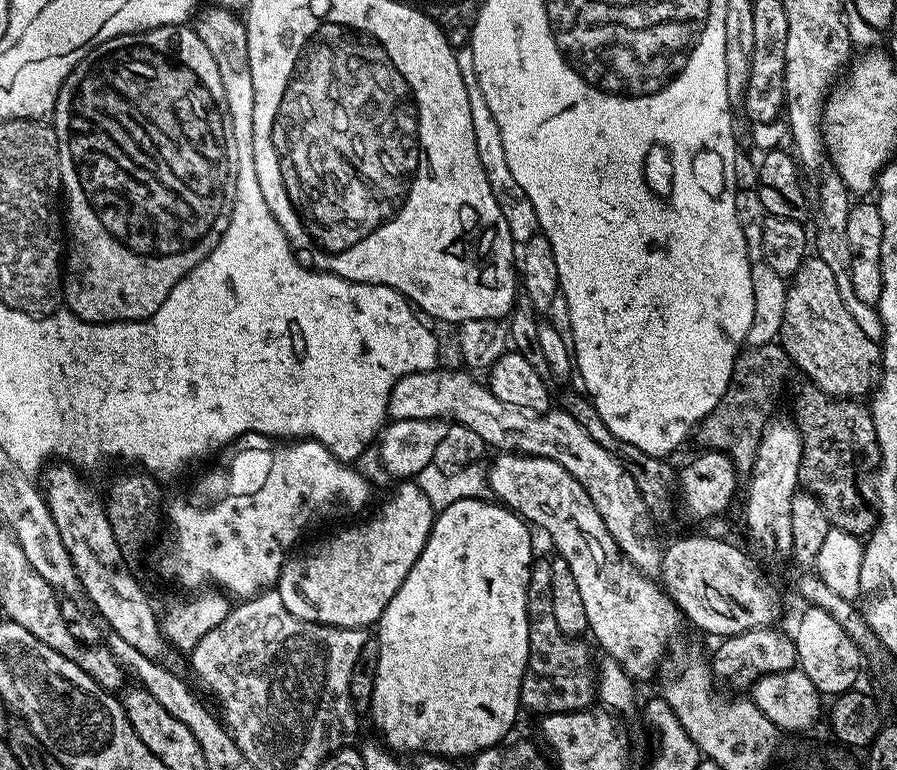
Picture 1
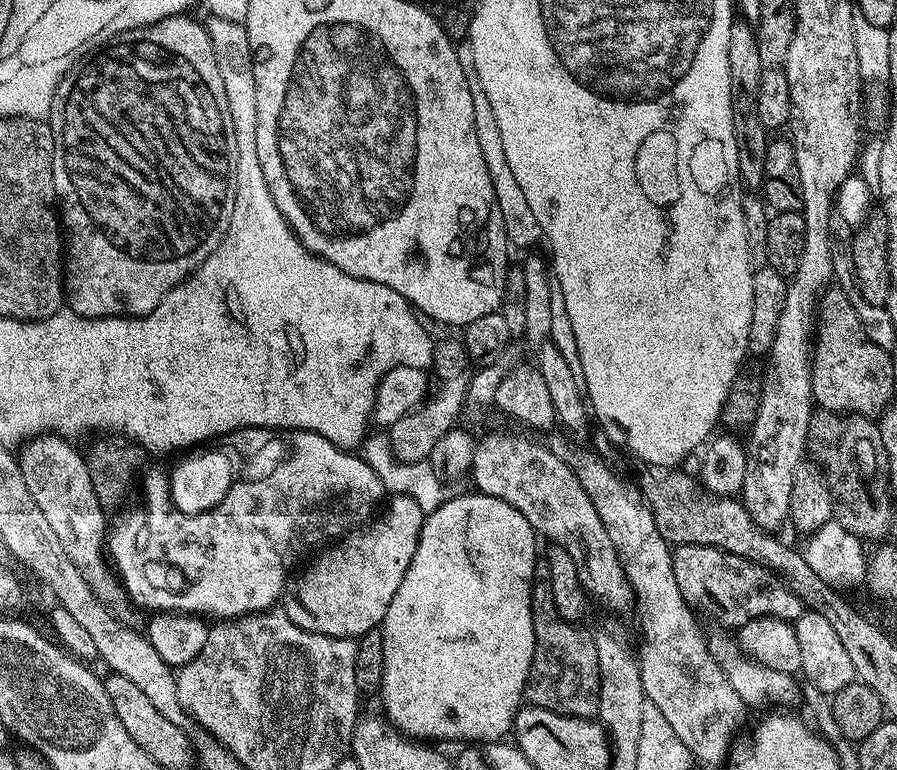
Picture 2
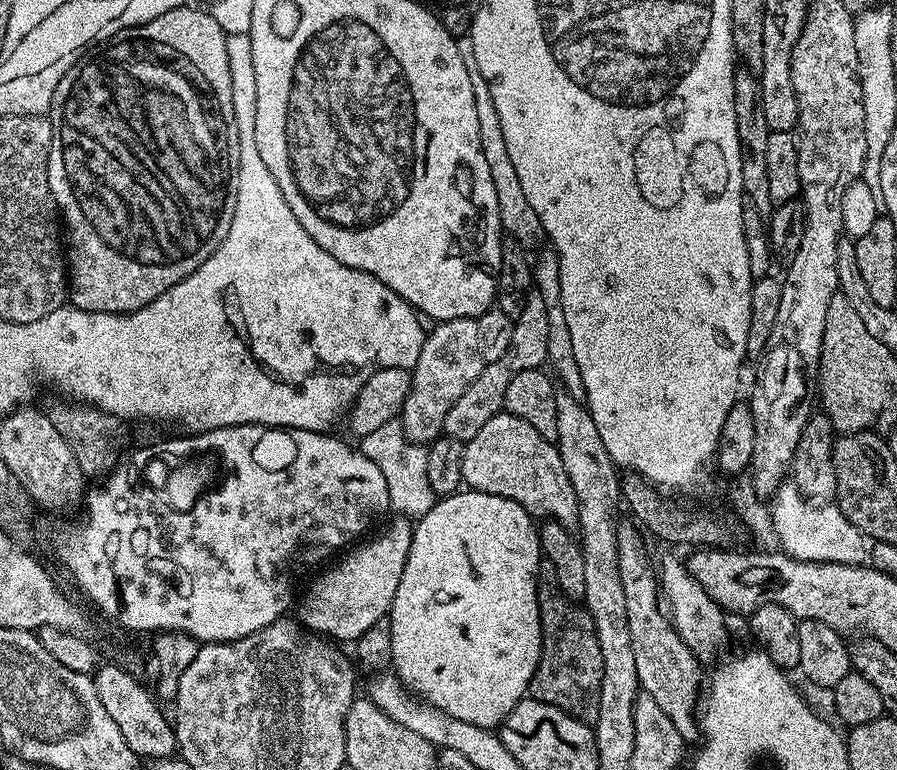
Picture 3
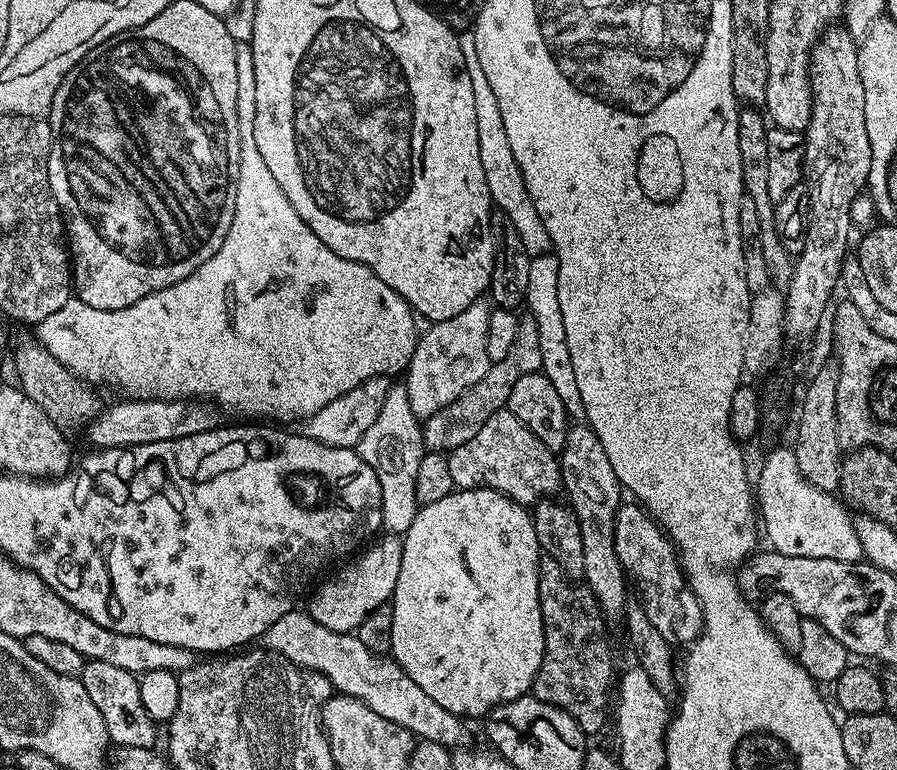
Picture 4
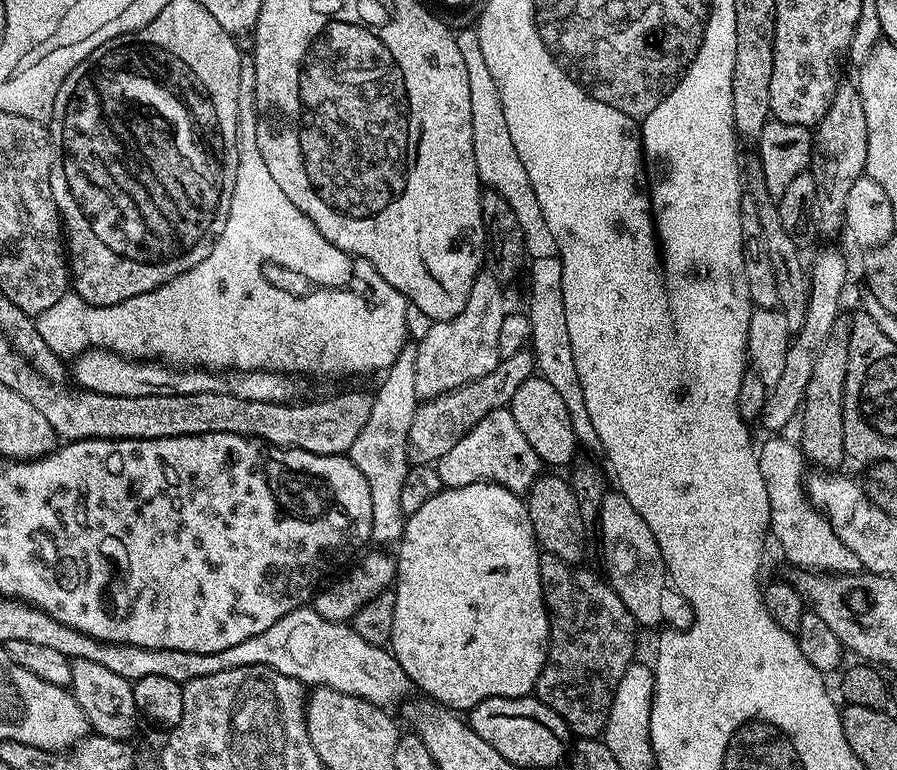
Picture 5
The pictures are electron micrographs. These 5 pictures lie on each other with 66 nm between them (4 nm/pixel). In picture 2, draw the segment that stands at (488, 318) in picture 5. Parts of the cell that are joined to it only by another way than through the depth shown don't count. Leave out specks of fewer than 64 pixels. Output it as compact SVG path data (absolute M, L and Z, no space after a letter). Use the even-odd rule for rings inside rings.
M441 339L435 345L432 353L431 367L441 376L440 389L433 391L418 408L413 408L398 422L394 422L387 429L390 446L393 448L395 459L406 463L418 463L419 460L427 460L434 450L442 434L446 434L451 428L457 427L462 409L465 407L465 396L470 379L470 361L468 351L459 339Z

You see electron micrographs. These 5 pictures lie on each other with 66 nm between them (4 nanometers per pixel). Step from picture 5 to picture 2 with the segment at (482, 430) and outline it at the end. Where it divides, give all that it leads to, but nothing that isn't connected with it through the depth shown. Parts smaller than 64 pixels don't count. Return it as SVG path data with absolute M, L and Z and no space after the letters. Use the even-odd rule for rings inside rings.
M492 432L489 436L480 436L474 450L474 462L470 480L476 483L475 491L482 496L502 498L510 502L526 522L541 537L552 544L561 544L568 553L579 557L580 544L584 547L584 560L579 561L580 577L589 597L601 600L604 604L613 604L624 608L633 603L632 587L620 565L614 542L606 534L594 502L582 490L574 470L558 454L554 454L547 443L531 440L528 436L519 436L516 432Z

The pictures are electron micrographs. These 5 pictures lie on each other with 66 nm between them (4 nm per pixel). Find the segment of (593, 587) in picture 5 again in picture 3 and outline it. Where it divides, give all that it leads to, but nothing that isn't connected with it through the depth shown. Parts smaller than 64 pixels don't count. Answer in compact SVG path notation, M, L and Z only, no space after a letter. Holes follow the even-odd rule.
M552 582L541 583L536 593L540 615L540 661L528 684L527 695L546 706L554 706L570 714L583 724L595 725L598 718L598 698L602 698L602 646L598 646L598 634L591 628L592 619L588 616L588 609L569 600Z

